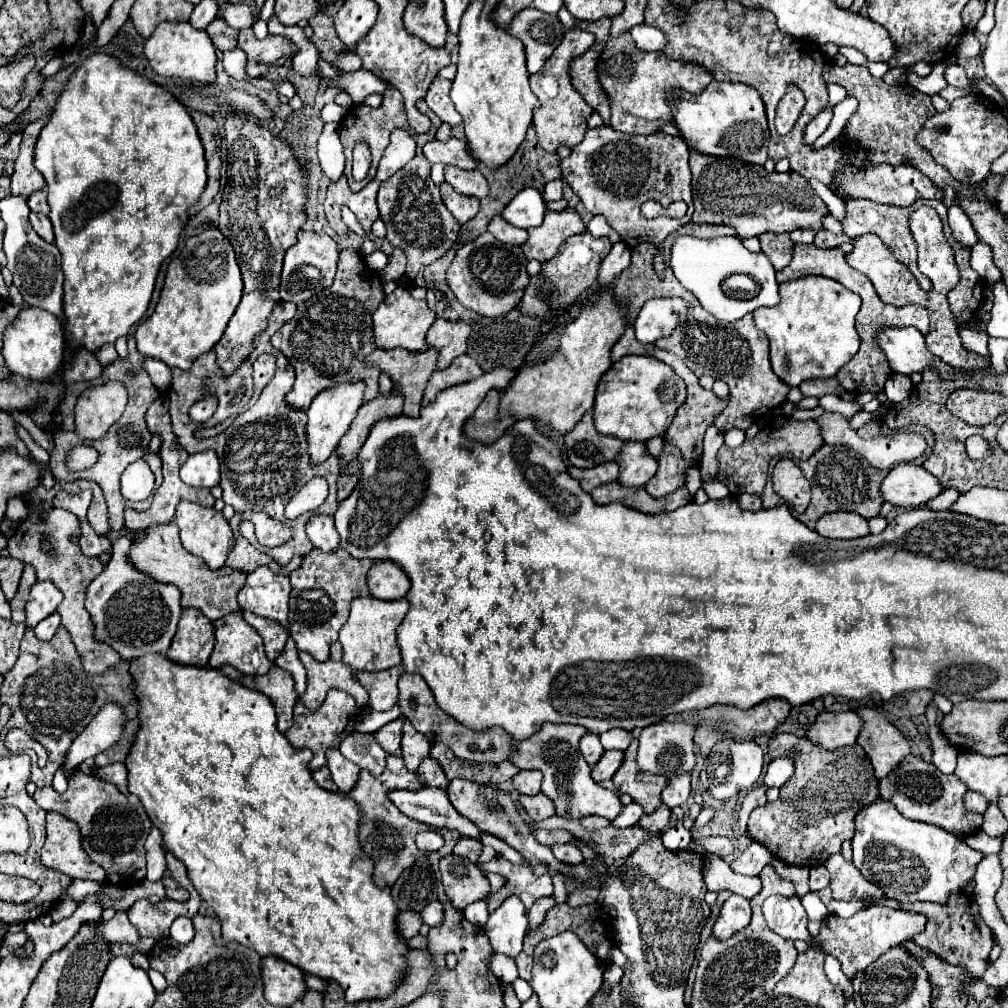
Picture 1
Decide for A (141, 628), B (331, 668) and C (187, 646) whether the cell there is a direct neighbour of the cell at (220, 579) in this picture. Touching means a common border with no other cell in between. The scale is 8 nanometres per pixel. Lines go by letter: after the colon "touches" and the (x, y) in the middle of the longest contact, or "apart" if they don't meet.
A: touches (149, 577)
B: apart
C: touches (200, 612)

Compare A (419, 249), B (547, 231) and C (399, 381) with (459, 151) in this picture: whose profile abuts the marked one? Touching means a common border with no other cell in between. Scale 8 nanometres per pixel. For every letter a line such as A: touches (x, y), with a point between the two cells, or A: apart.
A: touches (424, 153)
B: apart
C: apart

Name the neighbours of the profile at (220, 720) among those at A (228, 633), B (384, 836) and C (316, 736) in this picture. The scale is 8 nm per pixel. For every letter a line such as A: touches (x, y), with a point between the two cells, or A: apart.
A: touches (214, 668)
B: touches (360, 845)
C: touches (301, 747)

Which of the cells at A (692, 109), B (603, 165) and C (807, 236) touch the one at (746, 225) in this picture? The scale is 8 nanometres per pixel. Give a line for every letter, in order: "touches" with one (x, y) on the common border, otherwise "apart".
A: touches (727, 156)
B: touches (691, 186)
C: touches (803, 227)

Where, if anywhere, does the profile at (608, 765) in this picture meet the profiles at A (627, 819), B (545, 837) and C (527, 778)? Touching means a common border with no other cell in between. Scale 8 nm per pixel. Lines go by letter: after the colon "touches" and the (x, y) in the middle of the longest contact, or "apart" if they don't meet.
A: apart
B: apart
C: apart

